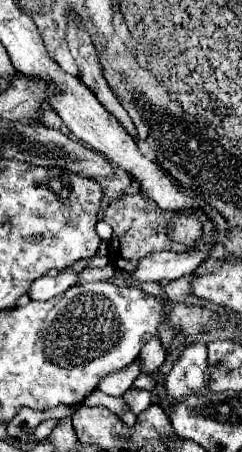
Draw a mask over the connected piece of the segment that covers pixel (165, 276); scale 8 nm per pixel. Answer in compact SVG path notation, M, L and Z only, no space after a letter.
M204 247L192 249L188 253L156 252L147 255L140 261L140 265L130 273L132 281L156 281L156 283L168 283L174 279L180 279L184 275L192 275L196 267L210 257L214 247L208 247L208 253L204 253Z

